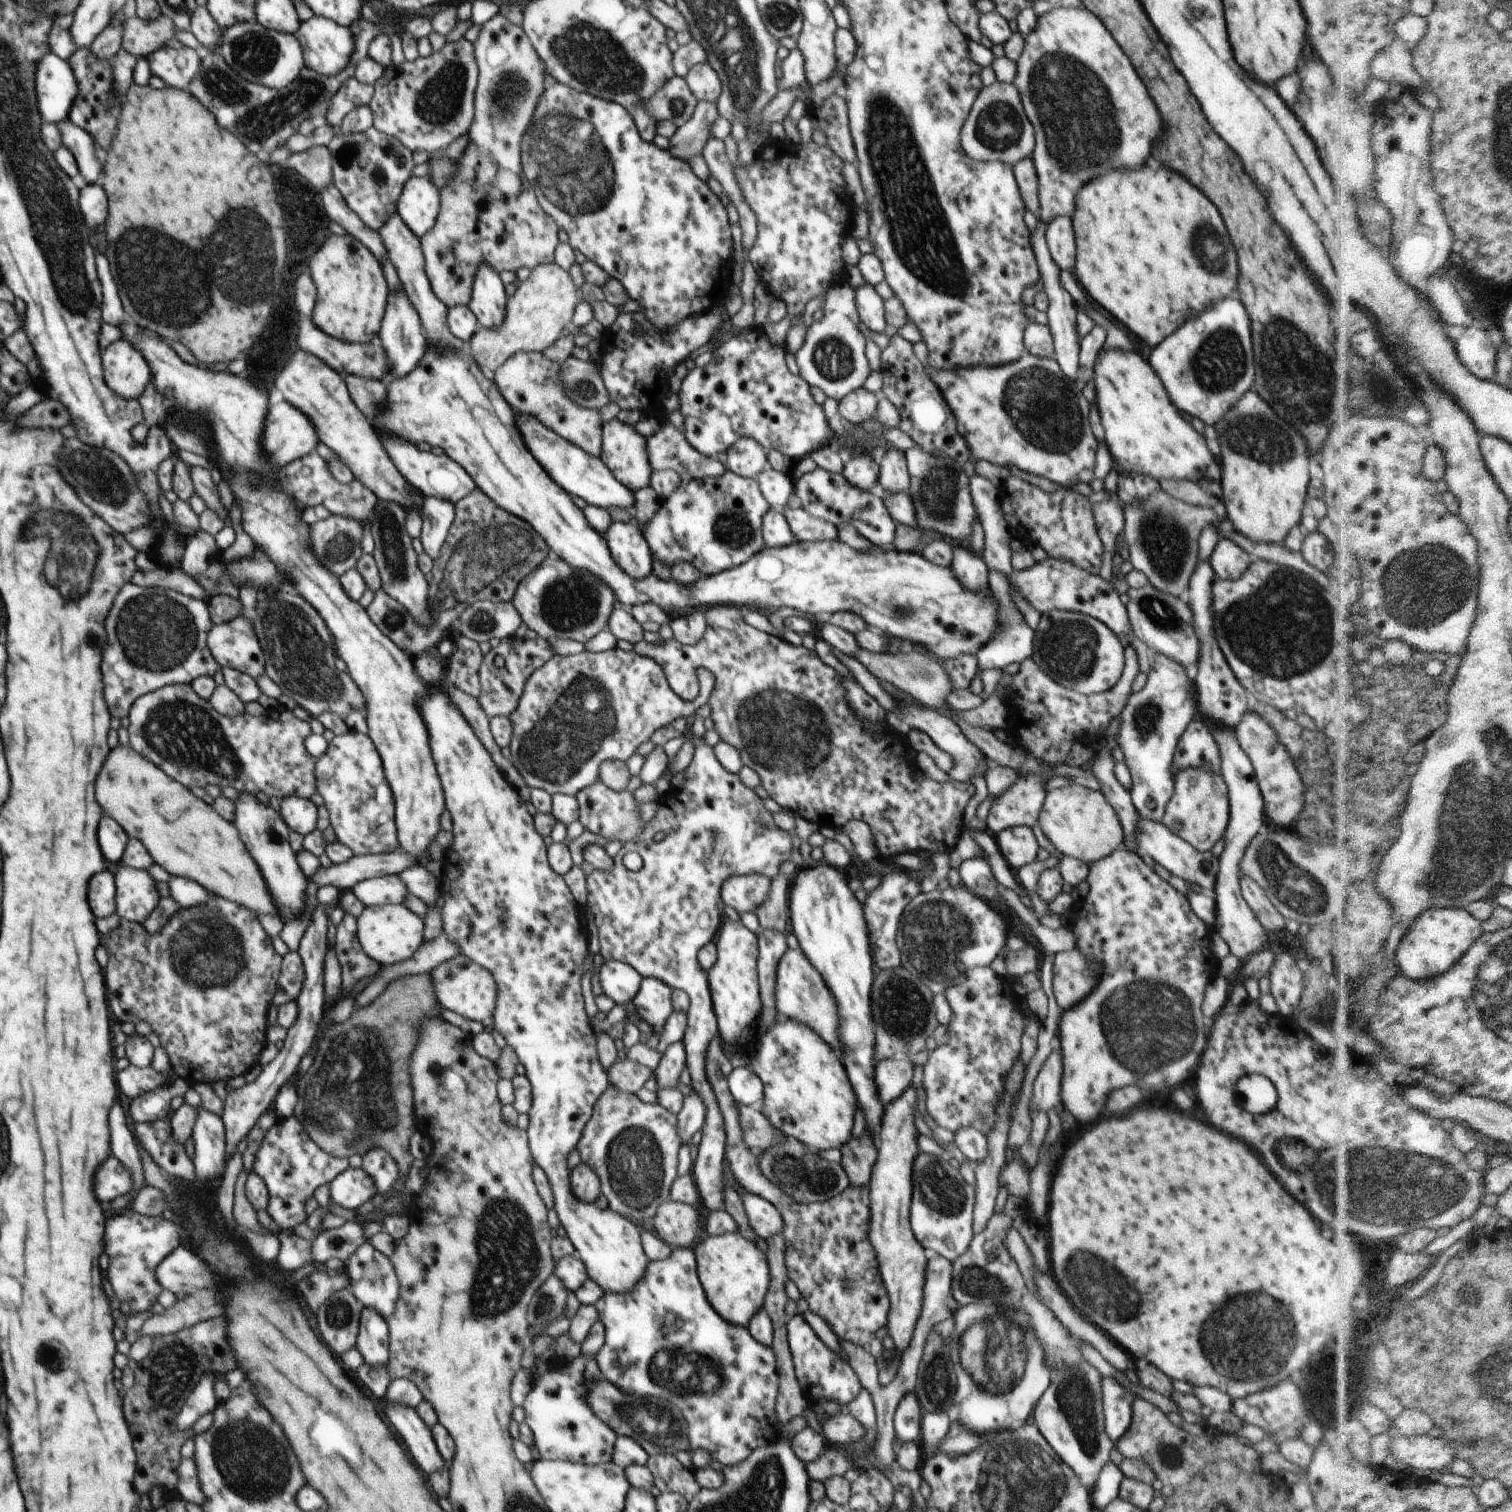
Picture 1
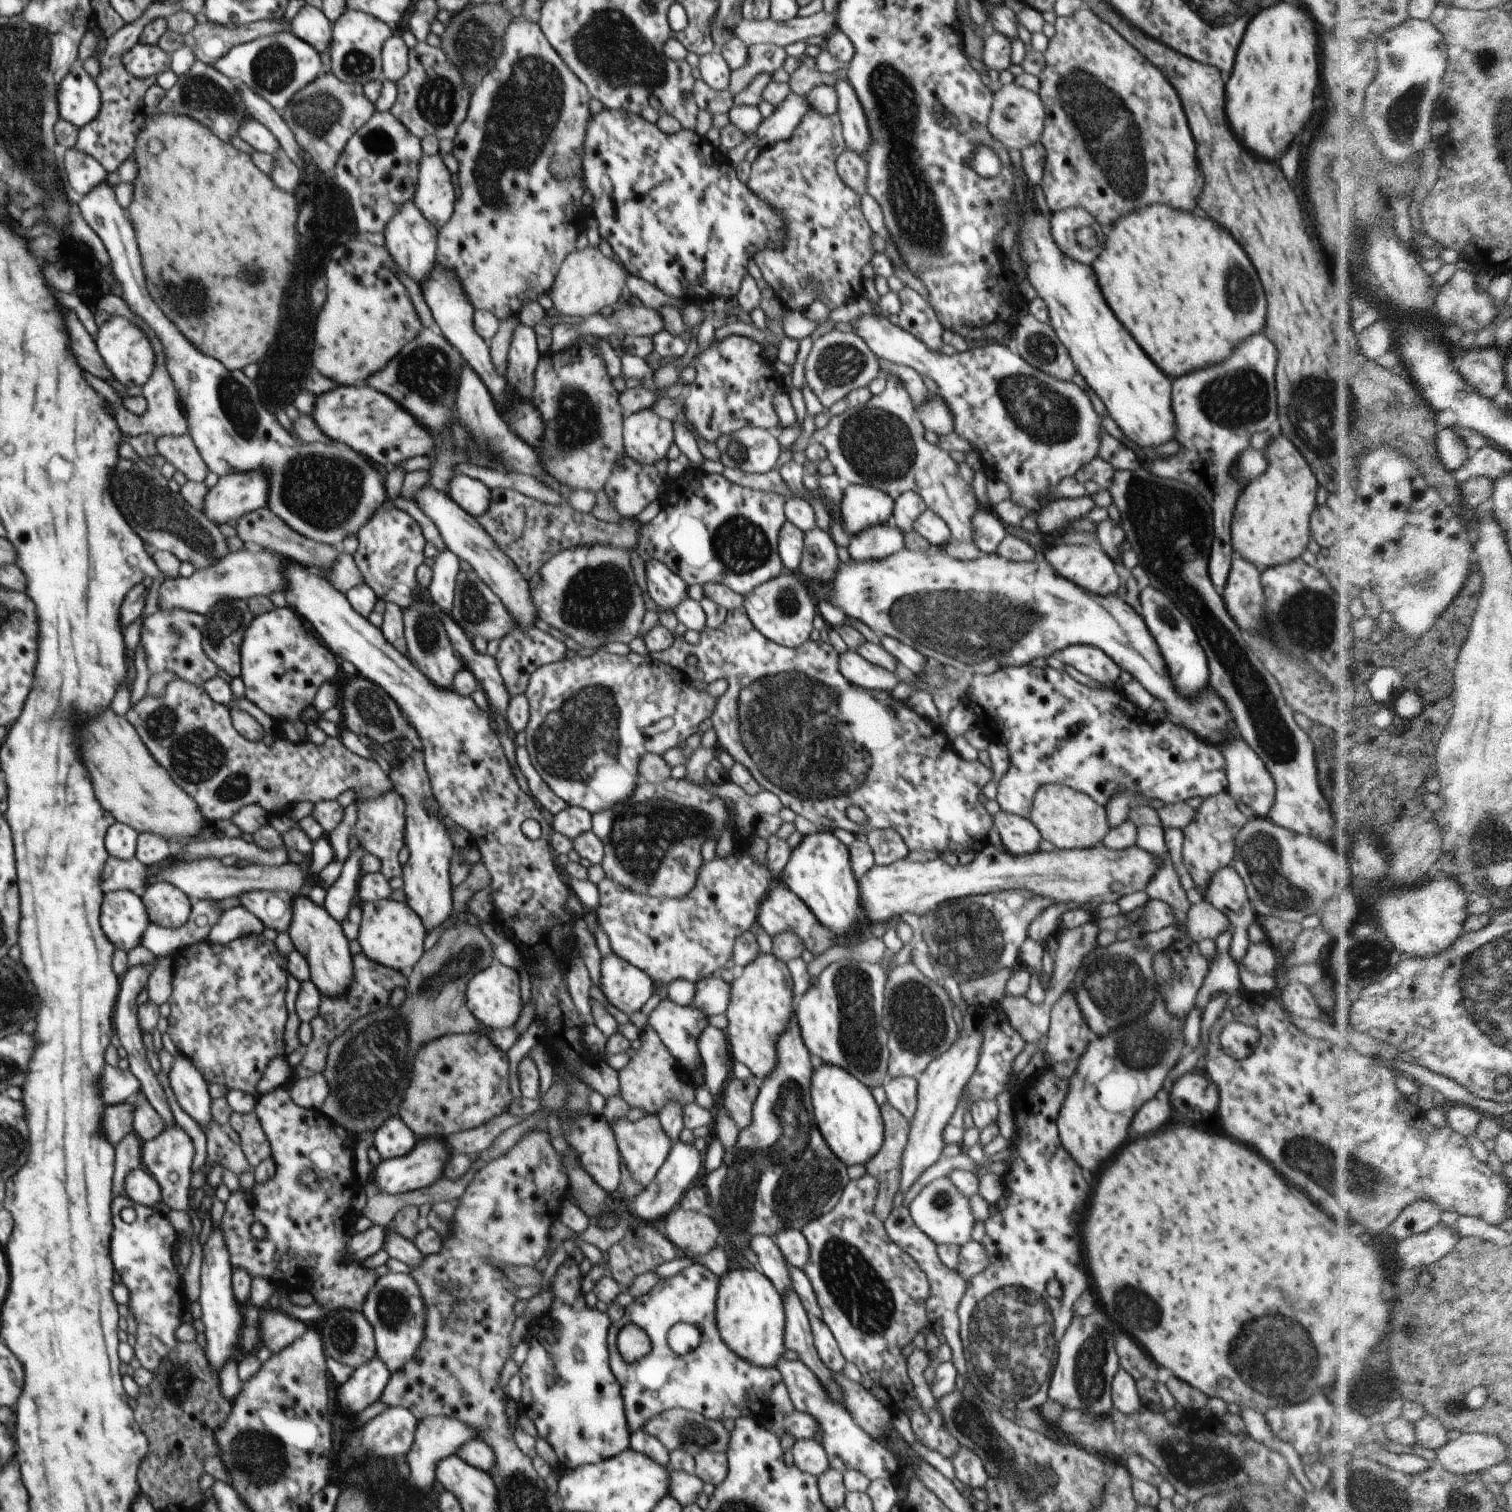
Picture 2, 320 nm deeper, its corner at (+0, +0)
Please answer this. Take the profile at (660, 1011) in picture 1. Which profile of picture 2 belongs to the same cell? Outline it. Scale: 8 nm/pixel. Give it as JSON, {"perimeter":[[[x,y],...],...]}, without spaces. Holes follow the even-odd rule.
{"perimeter":[[[662,999],[656,1009],[650,1014],[647,1025],[652,1026],[658,1034],[664,1047],[670,1055],[680,1062],[680,1065],[689,1072],[703,1068],[703,1061],[697,1046],[701,1033],[709,1026],[708,1017],[698,1008],[679,1006],[669,999]]]}

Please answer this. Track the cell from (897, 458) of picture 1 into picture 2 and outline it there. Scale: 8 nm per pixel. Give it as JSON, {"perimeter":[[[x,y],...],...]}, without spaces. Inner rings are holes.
{"perimeter":[[[906,491],[893,501],[894,510],[891,523],[900,529],[902,534],[915,530],[914,522],[927,509],[921,496],[914,491]]]}

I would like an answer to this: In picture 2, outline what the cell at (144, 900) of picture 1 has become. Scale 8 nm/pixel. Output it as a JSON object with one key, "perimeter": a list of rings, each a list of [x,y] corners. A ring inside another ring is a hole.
{"perimeter":[[[154,883],[140,892],[151,923],[175,929],[190,916],[192,901],[170,883]]]}

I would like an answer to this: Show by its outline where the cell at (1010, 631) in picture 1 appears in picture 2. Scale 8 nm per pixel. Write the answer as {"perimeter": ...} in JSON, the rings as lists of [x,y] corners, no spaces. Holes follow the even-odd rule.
{"perimeter":[[[979,506],[972,515],[973,541],[984,554],[996,553],[998,545],[1006,536],[1003,522],[991,507]]]}

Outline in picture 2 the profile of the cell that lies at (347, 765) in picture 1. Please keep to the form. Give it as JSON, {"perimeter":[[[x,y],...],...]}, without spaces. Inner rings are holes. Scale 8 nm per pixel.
{"perimeter":[[[396,790],[368,801],[355,801],[357,804],[356,838],[367,853],[380,860],[380,872],[388,880],[402,877],[402,864],[398,861],[398,854],[404,848],[404,824],[406,824],[405,801],[397,794]]]}

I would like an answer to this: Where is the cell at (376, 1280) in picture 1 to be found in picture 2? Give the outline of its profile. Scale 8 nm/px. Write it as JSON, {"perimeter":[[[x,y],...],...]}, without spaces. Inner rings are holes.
{"perimeter":[[[389,1273],[379,1276],[377,1284],[368,1288],[368,1296],[362,1304],[361,1314],[370,1322],[374,1330],[377,1356],[387,1366],[391,1375],[402,1371],[405,1363],[414,1359],[416,1350],[424,1338],[424,1316],[426,1306],[420,1288],[411,1274]]]}

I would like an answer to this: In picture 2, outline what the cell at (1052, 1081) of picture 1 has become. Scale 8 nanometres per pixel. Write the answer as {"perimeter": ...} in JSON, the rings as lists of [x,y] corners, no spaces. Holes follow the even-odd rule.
{"perimeter":[[[1072,988],[1055,1002],[1047,1033],[1046,1053],[1054,1063],[1080,1059],[1092,1041],[1092,1033]]]}

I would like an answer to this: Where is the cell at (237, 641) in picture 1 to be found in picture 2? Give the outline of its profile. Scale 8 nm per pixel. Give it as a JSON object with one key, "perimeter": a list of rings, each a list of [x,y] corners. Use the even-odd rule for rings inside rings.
{"perimeter":[[[291,606],[256,616],[252,624],[246,626],[240,644],[240,664],[240,678],[246,686],[246,699],[272,719],[280,719],[283,722],[300,721],[302,712],[312,706],[312,700],[320,686],[324,682],[332,681],[339,672],[338,658],[320,642]]]}

